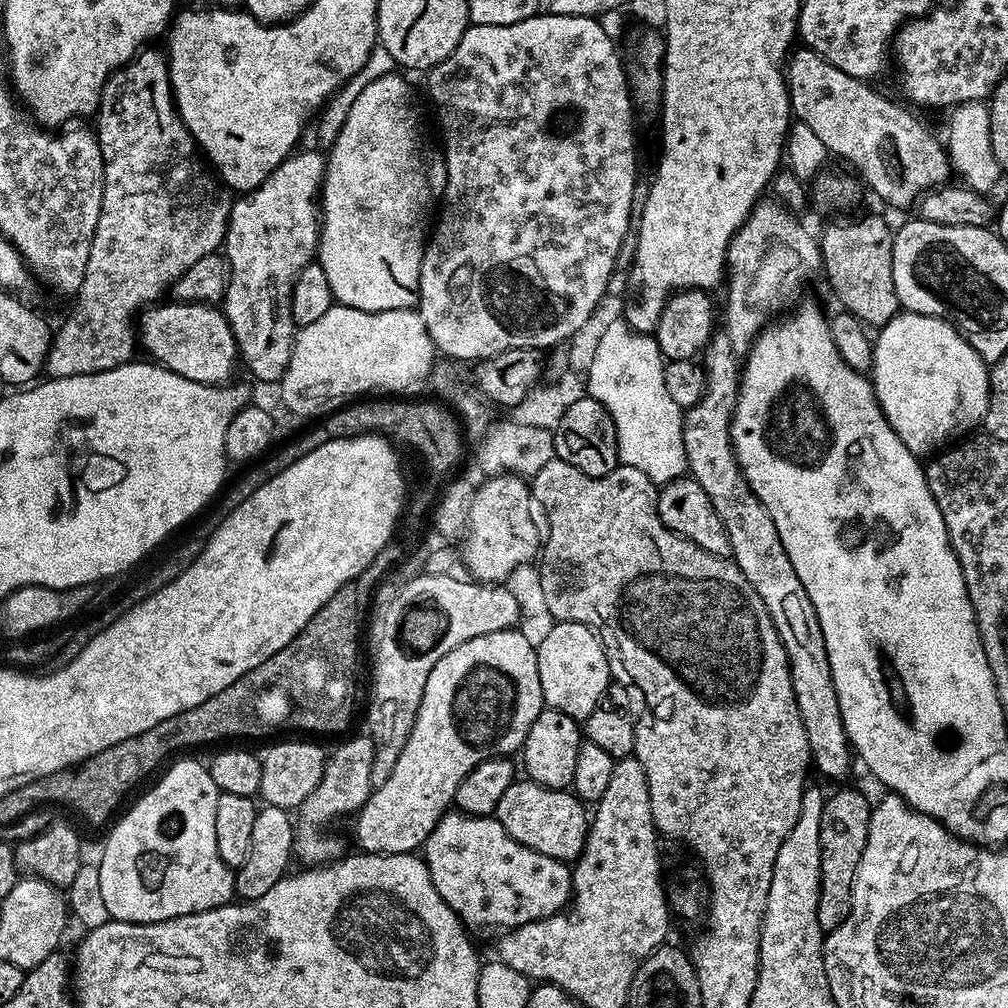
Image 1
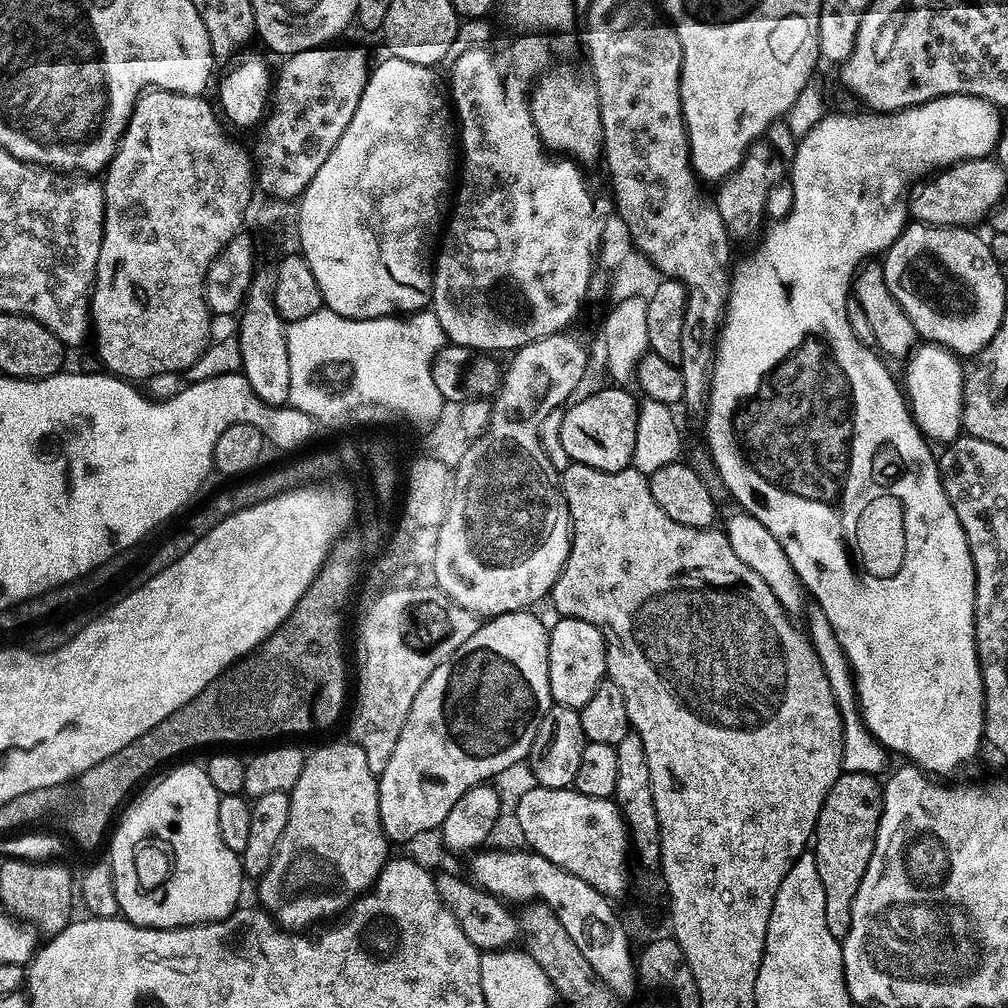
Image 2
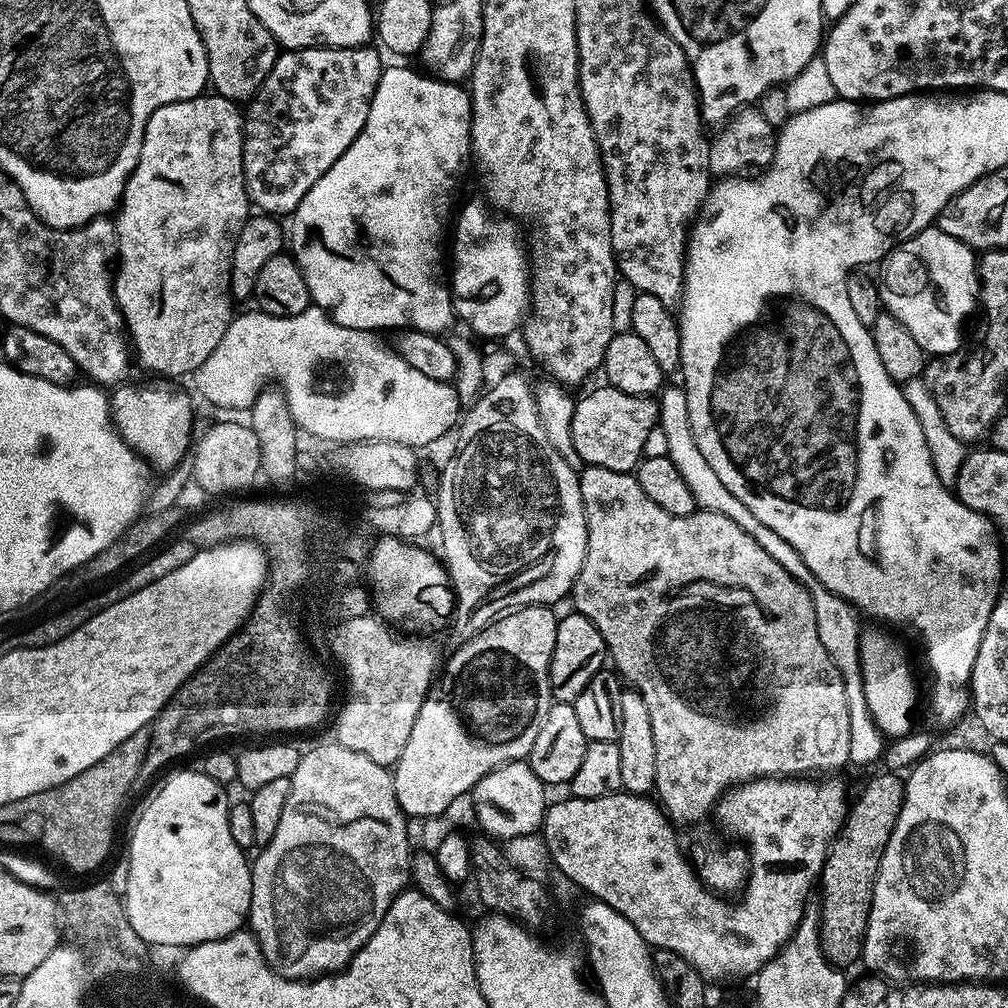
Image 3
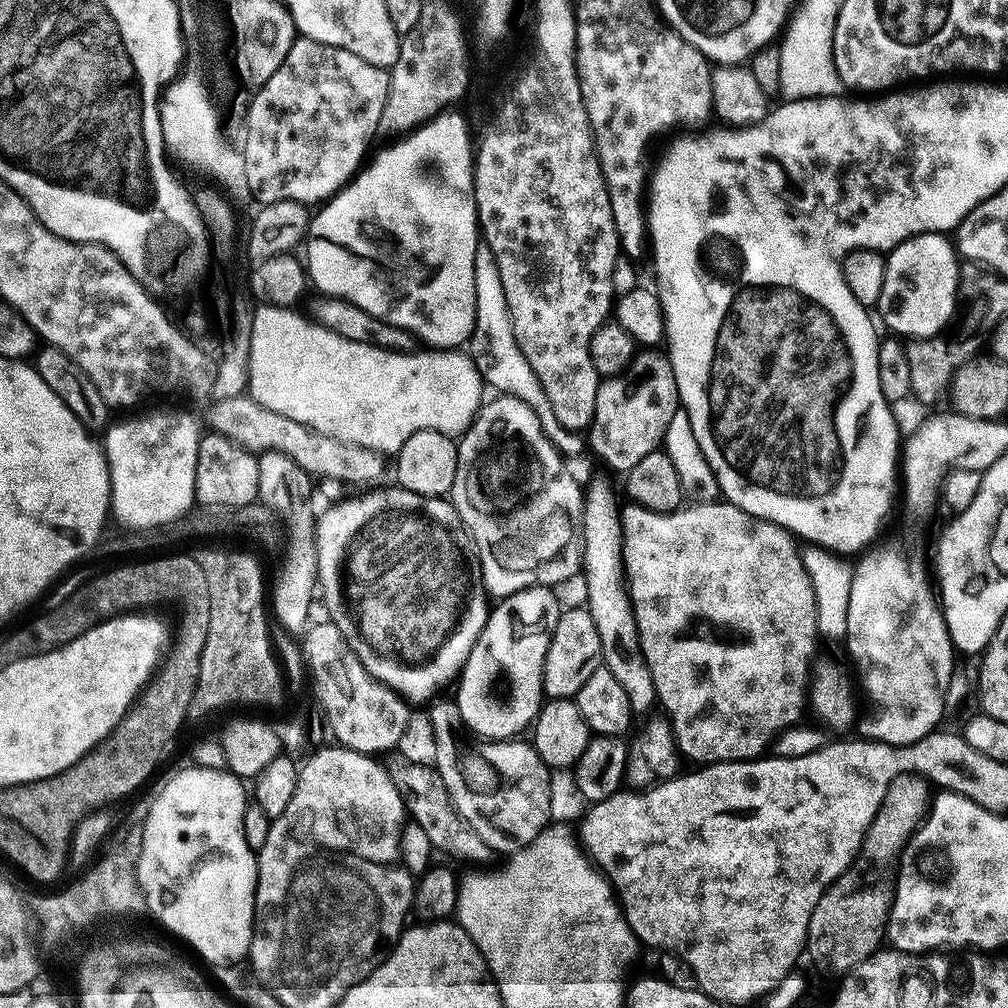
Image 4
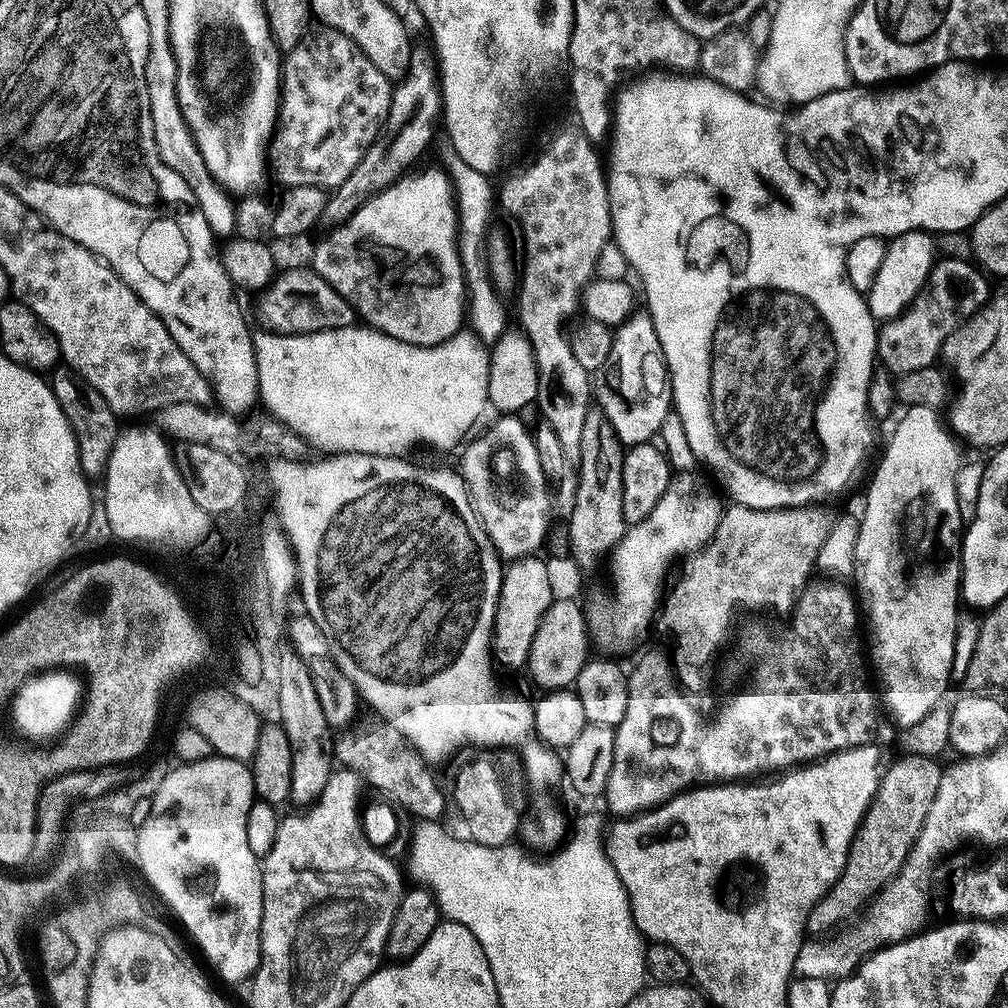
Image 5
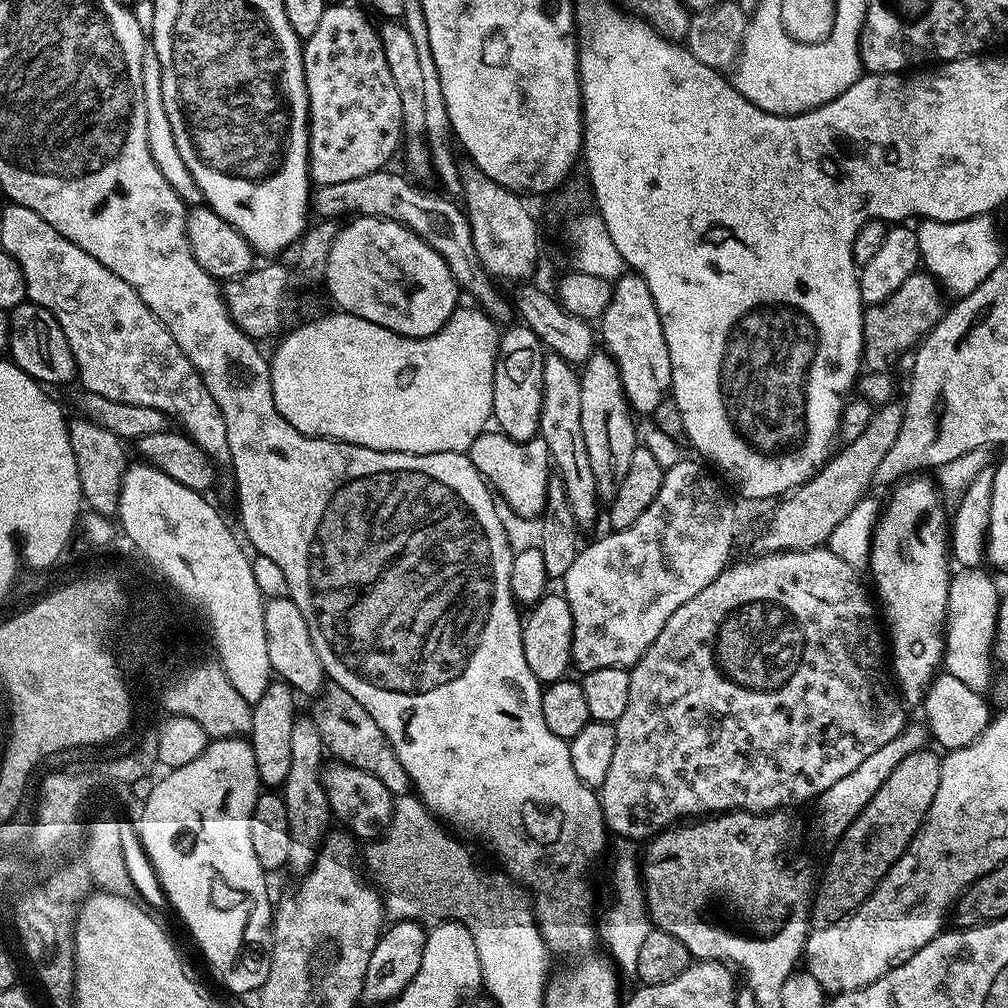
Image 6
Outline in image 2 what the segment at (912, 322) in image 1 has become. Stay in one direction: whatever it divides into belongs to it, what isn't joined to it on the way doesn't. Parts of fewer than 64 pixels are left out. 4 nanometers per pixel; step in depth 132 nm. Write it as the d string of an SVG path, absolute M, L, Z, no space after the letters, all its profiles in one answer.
M924 342L907 357L904 366L902 391L908 401L908 407L912 410L912 420L920 427L921 434L933 445L951 444L962 432L965 365L961 357L941 344Z

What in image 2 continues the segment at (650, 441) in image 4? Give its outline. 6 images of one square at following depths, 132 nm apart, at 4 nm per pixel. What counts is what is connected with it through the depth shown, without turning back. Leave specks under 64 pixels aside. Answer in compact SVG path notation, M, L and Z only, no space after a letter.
M597 387L577 404L568 404L563 409L560 440L571 463L603 472L617 472L631 465L638 400L623 392L623 387L612 387L616 388Z

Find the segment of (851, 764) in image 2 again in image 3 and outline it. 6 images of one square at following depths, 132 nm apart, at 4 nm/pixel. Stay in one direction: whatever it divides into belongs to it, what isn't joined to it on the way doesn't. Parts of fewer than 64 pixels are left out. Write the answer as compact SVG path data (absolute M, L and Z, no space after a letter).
M665 387L659 393L658 403L660 406L658 426L666 434L667 456L672 459L674 466L678 466L678 474L686 478L686 486L690 486L690 494L694 494L697 505L705 512L726 514L726 518L738 522L738 526L742 526L742 530L746 530L746 534L750 534L750 538L754 538L754 542L758 542L758 546L762 546L762 550L766 550L766 554L770 554L770 558L774 558L774 562L778 562L778 566L782 566L782 570L789 572L810 594L814 602L814 618L818 622L818 638L822 638L822 646L826 646L826 654L830 654L836 671L846 686L846 707L850 709L850 761L853 765L872 764L875 760L877 763L883 757L886 737L878 730L874 718L870 718L870 710L866 706L866 694L860 673L862 625L856 621L857 611L841 596L826 590L826 586L822 586L822 582L818 582L818 578L810 574L810 566L802 562L802 554L798 554L798 550L794 550L794 546L790 546L786 538L778 538L778 534L774 534L770 526L762 526L758 518L754 518L754 514L750 514L750 510L746 510L746 506L742 506L742 502L738 502L738 498L734 498L734 494L730 494L730 490L722 486L722 481L718 479L718 474L714 474L710 462L702 458L702 450L698 450L698 442L694 442L694 434L690 426L690 406L686 406L683 387Z

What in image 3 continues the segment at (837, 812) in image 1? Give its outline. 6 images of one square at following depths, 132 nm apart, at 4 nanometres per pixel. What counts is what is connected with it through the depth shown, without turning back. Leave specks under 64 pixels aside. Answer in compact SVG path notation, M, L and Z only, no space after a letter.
M880 770L861 790L860 797L851 801L848 816L828 849L818 881L820 945L824 957L841 970L847 969L847 964L860 960L860 945L864 942L870 914L872 887L903 801L904 780L895 771Z

